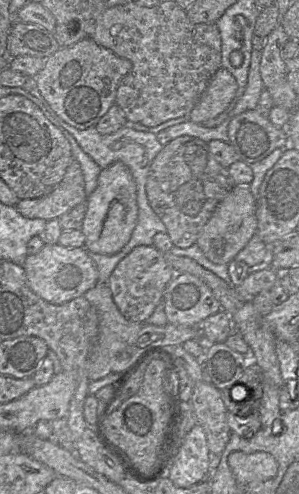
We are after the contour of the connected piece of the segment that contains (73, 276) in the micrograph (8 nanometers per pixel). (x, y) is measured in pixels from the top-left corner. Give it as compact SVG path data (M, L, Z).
M45 244L36 254L28 255L23 264L28 286L43 300L59 305L83 296L98 283L98 271L84 247L69 248Z

